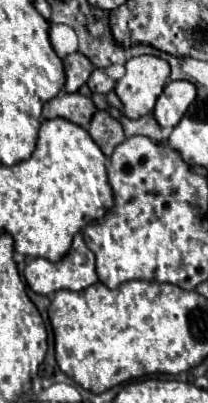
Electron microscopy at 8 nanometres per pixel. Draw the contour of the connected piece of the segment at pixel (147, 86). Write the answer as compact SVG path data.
M155 55L133 57L125 63L125 75L117 81L115 93L123 103L121 113L129 119L141 119L155 107L157 97L169 79L169 63Z

